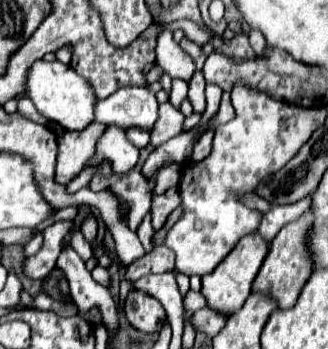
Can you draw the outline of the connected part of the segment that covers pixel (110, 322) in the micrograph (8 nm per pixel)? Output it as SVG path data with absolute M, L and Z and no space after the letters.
M70 247L64 249L58 257L58 267L66 273L66 279L70 283L70 295L72 295L74 303L78 305L78 309L90 309L94 305L98 305L106 329L116 333L118 319L116 319L116 305L112 301L112 295L104 285L100 285L92 279L90 271L86 269L86 265L78 257L78 253Z

